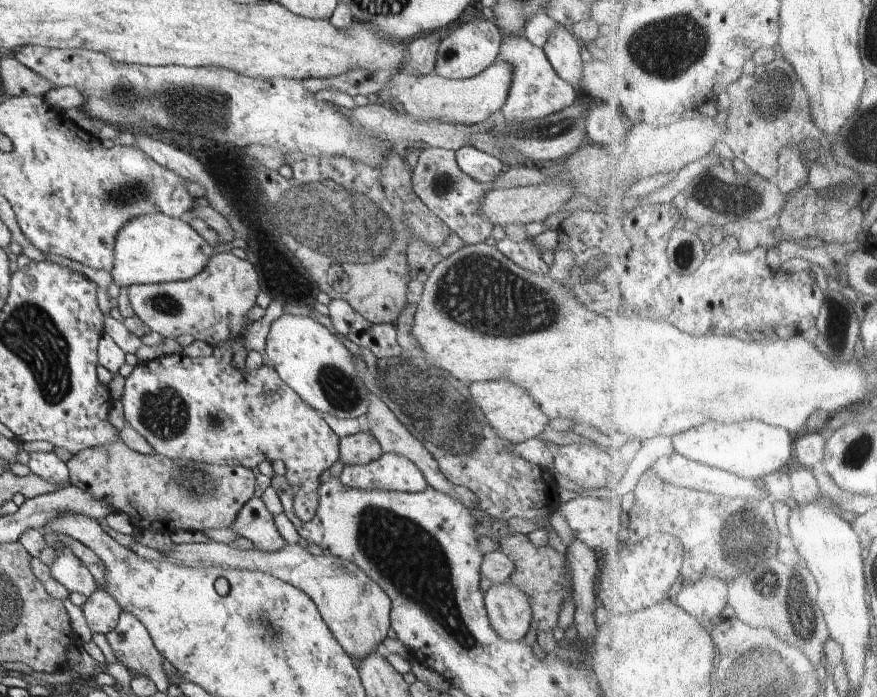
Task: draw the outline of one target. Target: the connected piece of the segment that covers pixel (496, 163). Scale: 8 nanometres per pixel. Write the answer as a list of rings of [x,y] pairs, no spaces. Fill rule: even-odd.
[[[464,145],[455,151],[455,157],[460,170],[485,187],[489,187],[505,168],[498,158],[470,145]]]

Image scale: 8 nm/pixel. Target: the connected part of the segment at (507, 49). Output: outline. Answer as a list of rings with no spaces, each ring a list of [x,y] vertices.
[[[522,34],[502,35],[498,59],[506,62],[512,70],[512,82],[508,90],[506,102],[500,114],[508,122],[520,122],[525,119],[538,119],[548,114],[564,110],[581,96],[578,89],[574,89],[568,82],[564,82],[548,60],[543,48],[532,44]]]

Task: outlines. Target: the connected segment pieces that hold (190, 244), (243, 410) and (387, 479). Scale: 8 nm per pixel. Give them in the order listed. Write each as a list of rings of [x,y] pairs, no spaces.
[[[160,212],[142,214],[132,218],[118,230],[114,240],[114,264],[110,274],[114,283],[120,288],[190,280],[204,270],[214,252],[212,248],[213,246],[210,246],[189,223],[181,218]]]
[[[183,354],[162,355],[151,361],[139,362],[128,378],[125,379],[124,394],[122,394],[122,406],[124,407],[125,419],[136,432],[139,432],[150,442],[150,446],[159,456],[170,458],[170,460],[180,460],[184,462],[206,462],[206,464],[220,466],[243,466],[249,469],[256,468],[263,460],[274,461],[276,459],[283,460],[286,468],[284,477],[294,492],[294,512],[302,522],[310,522],[316,516],[318,501],[316,499],[316,491],[321,483],[320,475],[323,471],[330,469],[336,460],[339,459],[339,442],[341,438],[336,432],[328,426],[326,420],[318,414],[316,409],[305,403],[299,396],[286,386],[272,365],[262,365],[258,370],[250,372],[250,370],[238,370],[230,364],[224,364],[220,360],[211,357],[186,357]]]
[[[383,453],[378,460],[360,465],[344,465],[340,482],[354,490],[385,490],[415,493],[426,490],[426,479],[410,459]]]

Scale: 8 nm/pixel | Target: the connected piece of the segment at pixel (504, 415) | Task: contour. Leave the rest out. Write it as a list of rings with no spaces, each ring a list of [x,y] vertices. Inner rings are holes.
[[[495,380],[494,382],[474,382],[469,386],[468,394],[474,404],[482,410],[488,426],[491,426],[500,438],[504,438],[511,445],[524,442],[528,438],[537,438],[543,434],[544,428],[551,425],[548,416],[530,398],[530,393],[526,394],[526,390],[522,390],[522,386],[518,384]]]

